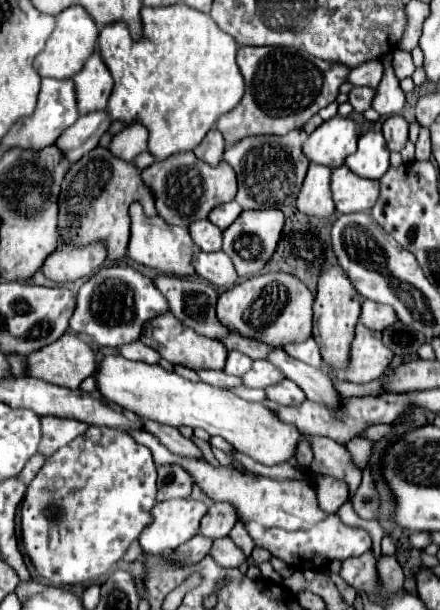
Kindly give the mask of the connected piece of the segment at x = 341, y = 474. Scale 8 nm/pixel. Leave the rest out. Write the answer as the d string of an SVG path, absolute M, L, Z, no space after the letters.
M307 437L307 439L311 439L315 453L311 469L319 475L329 475L347 481L351 493L355 493L355 489L361 483L361 469L353 463L347 447L327 437Z

